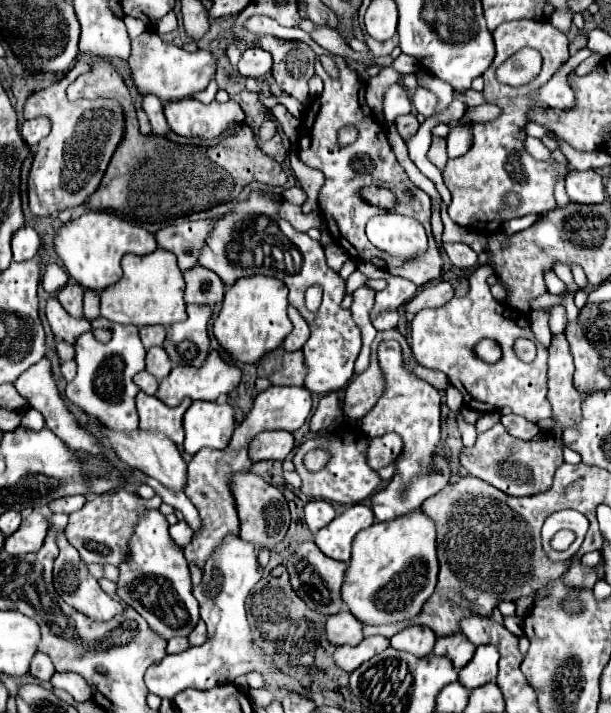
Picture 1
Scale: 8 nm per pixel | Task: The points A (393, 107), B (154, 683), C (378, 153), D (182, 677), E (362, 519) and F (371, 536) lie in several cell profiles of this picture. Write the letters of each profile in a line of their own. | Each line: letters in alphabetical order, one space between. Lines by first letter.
A
B D
C
E
F

